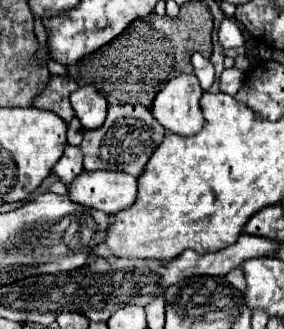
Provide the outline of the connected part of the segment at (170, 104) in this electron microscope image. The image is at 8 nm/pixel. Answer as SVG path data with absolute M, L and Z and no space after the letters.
M179 75L161 89L151 105L153 117L175 135L193 135L203 127L203 111L199 99L203 89L195 75Z

